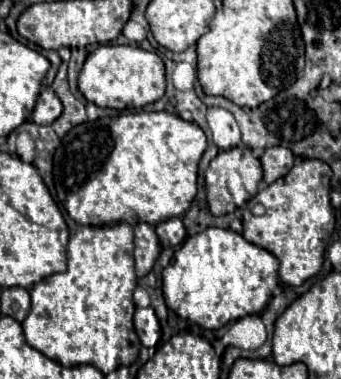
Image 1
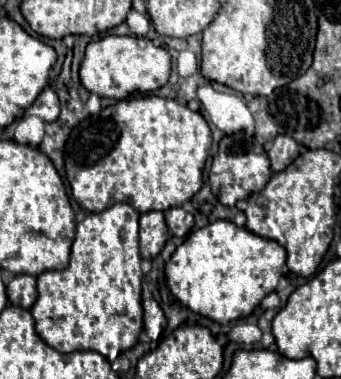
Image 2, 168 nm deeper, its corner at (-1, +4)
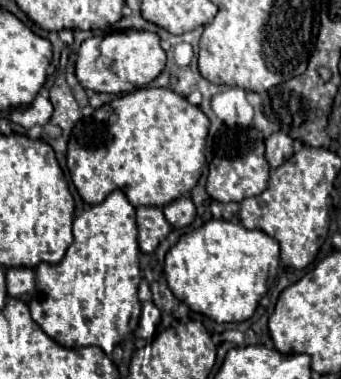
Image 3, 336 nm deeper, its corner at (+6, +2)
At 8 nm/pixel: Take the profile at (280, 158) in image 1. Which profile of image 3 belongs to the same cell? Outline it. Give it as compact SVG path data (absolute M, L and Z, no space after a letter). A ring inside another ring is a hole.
M281 131L273 133L267 141L265 141L265 157L269 161L271 167L277 167L281 163L285 163L291 155L293 155L293 139Z

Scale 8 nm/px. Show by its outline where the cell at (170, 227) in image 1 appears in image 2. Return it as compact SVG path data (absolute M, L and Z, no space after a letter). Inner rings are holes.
M172 207L172 209L168 209L168 211L164 213L164 217L166 217L166 225L168 225L168 229L170 229L170 233L172 233L174 237L186 237L188 231L192 229L192 225L194 225L192 213L188 213L188 211L182 209L182 207Z

